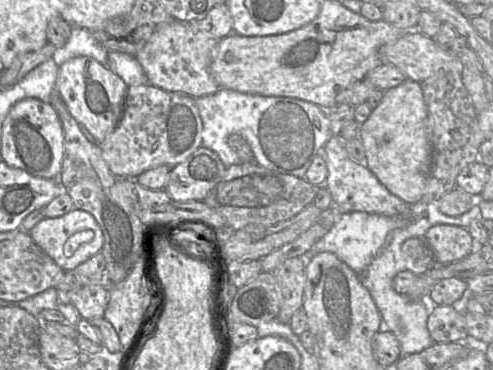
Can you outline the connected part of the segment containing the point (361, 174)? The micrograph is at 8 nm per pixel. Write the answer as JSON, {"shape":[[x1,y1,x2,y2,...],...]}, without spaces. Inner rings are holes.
{"shape":[[331,135,323,147,328,175,324,185,332,196,332,204,340,213,363,211,385,216,408,215,410,204,392,194,367,167,357,163,347,153,344,140,339,135]]}

